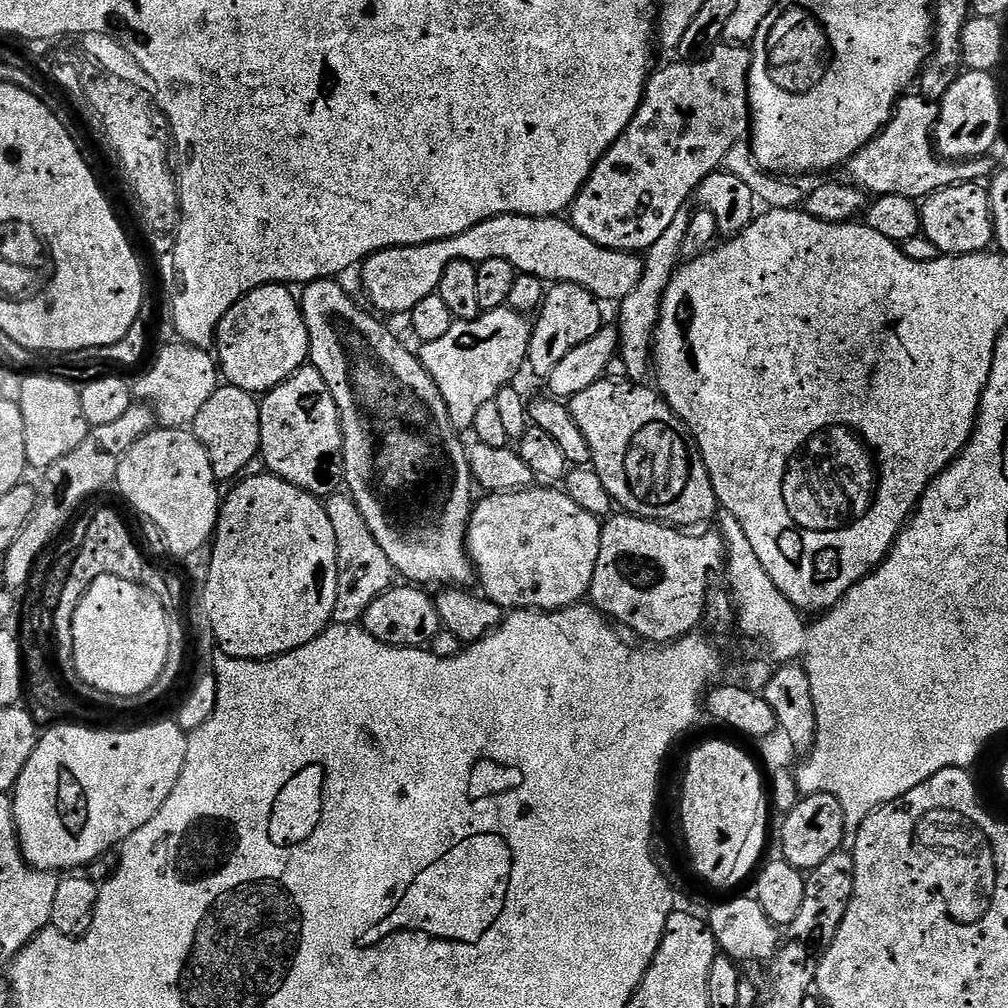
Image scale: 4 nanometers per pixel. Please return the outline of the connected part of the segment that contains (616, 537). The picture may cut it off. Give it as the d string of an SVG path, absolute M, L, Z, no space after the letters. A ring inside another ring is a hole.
M631 514L616 515L609 515L600 530L598 566L594 570L591 603L617 625L625 624L630 631L637 632L644 639L641 641L656 646L671 644L683 636L693 635L699 629L696 627L700 619L705 619L710 604L708 591L712 588L712 575L720 571L723 573L726 568L723 536L691 536L691 531L662 524L658 520L643 520L641 516Z

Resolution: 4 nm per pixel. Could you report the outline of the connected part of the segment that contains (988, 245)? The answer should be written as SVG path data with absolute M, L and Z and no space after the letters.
M979 183L956 184L953 188L943 188L934 194L925 196L920 210L922 235L934 242L945 256L969 256L975 252L986 252L993 247L992 207L988 201L988 188Z

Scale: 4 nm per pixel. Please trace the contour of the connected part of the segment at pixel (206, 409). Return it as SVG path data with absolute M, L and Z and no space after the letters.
M220 386L190 425L212 460L217 481L235 481L241 475L239 472L260 456L260 405L261 401L253 393Z

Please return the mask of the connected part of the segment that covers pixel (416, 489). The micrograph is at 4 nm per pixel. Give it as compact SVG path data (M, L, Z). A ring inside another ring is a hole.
M336 278L313 280L311 284L303 289L304 296L302 292L299 301L300 308L304 312L304 321L310 334L308 350L311 367L318 369L322 374L322 378L326 378L326 382L330 386L330 394L334 394L334 402L340 411L340 421L344 431L344 482L347 491L358 506L362 518L366 518L366 526L370 526L374 538L378 538L378 546L382 546L382 550L386 550L386 556L390 558L390 562L396 567L397 573L401 577L405 576L408 579L405 581L415 582L420 586L440 583L440 585L443 585L445 583L445 581L443 582L444 576L448 576L452 572L452 548L463 549L465 547L468 535L468 521L472 518L472 509L474 507L472 488L474 489L474 481L470 470L470 462L468 461L468 448L466 444L460 441L461 433L452 424L448 407L436 385L436 380L422 366L419 355L413 349L411 352L382 321L375 320L375 318L380 318L373 315L367 307L365 307L366 309L359 308L348 297L347 290L339 284L340 282Z

